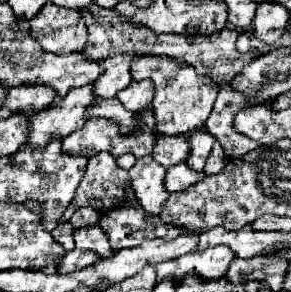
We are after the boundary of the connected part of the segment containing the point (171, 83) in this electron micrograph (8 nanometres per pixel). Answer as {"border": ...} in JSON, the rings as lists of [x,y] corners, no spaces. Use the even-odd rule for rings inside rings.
{"border":[[[136,56],[130,66],[132,80],[152,80],[154,82],[154,116],[156,116],[156,130],[166,136],[178,136],[202,128],[208,120],[214,100],[218,96],[218,86],[206,78],[198,76],[192,66],[182,64],[178,66],[176,60],[170,58],[154,58],[154,56]]]}

